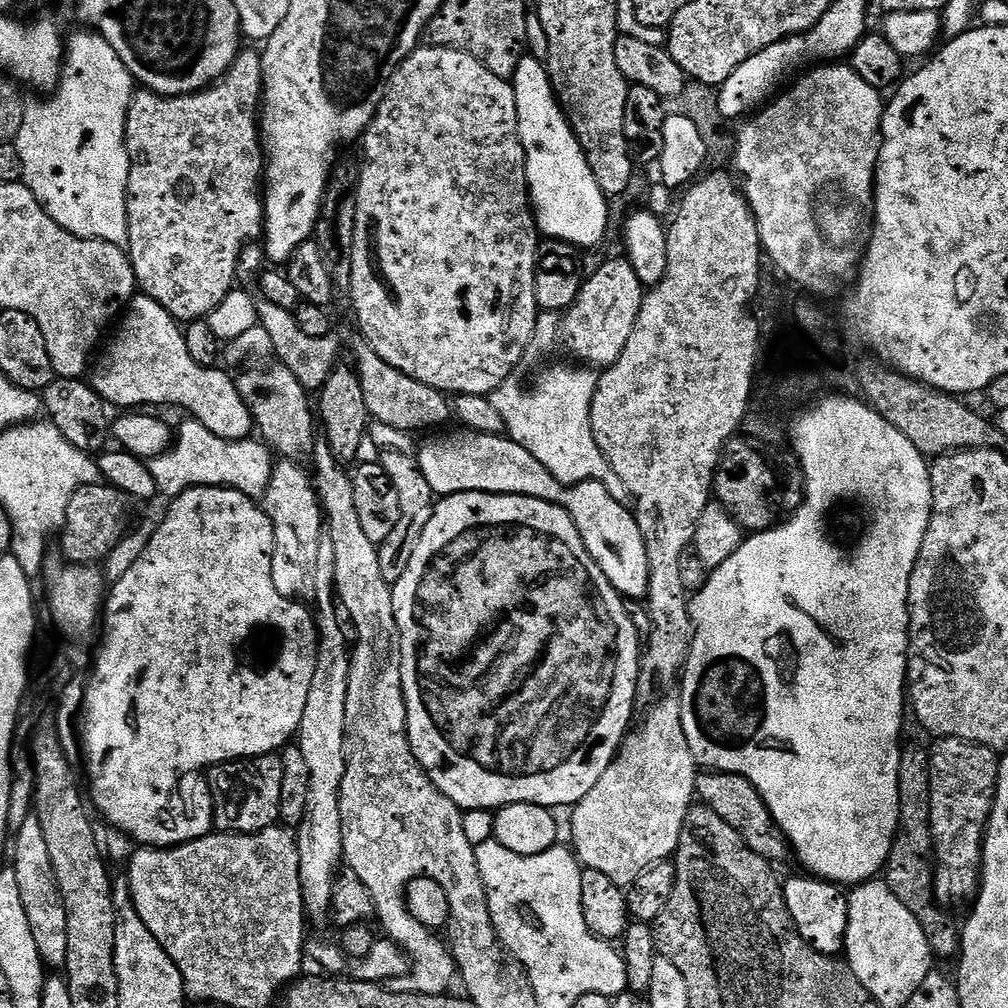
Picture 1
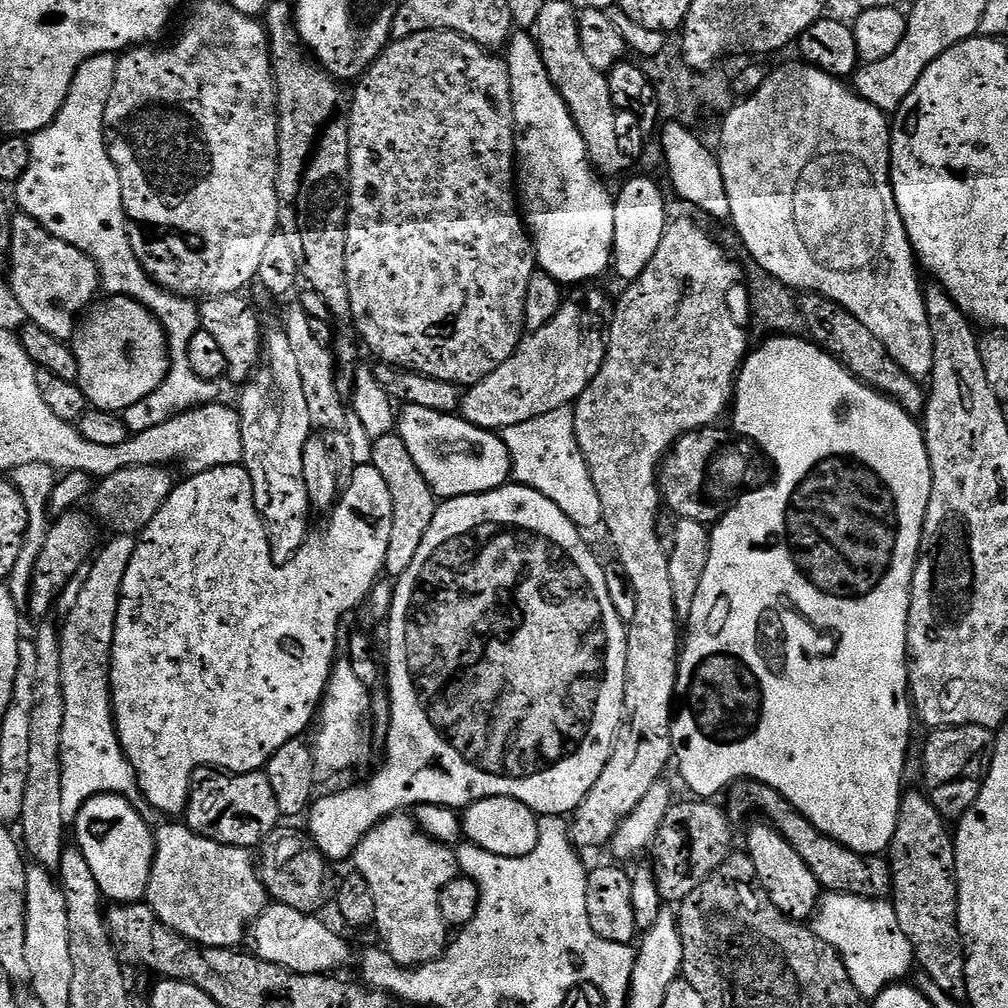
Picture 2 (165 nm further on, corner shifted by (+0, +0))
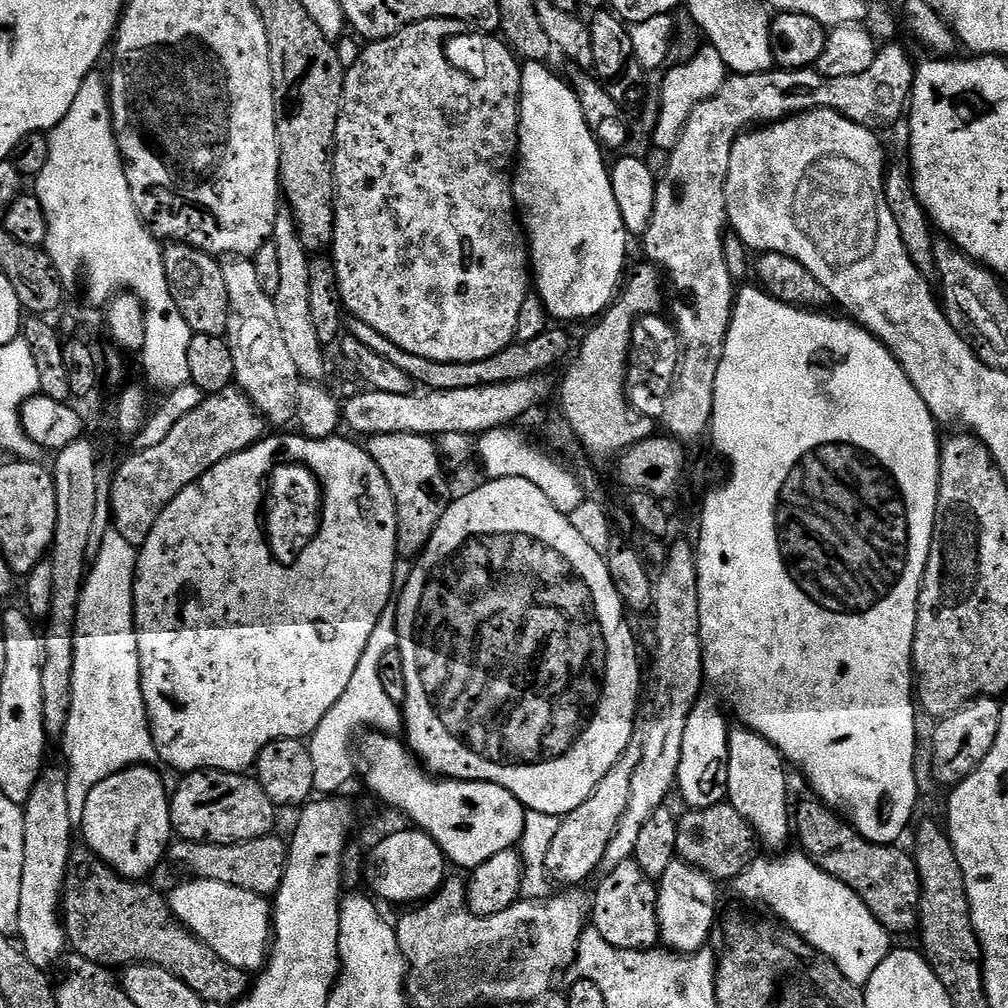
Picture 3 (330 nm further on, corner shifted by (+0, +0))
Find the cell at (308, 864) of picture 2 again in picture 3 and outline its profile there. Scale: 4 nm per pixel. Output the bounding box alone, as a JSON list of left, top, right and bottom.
[166,834,288,898]

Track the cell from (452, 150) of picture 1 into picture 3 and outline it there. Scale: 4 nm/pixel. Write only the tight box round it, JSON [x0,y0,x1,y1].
[330,20,530,363]

